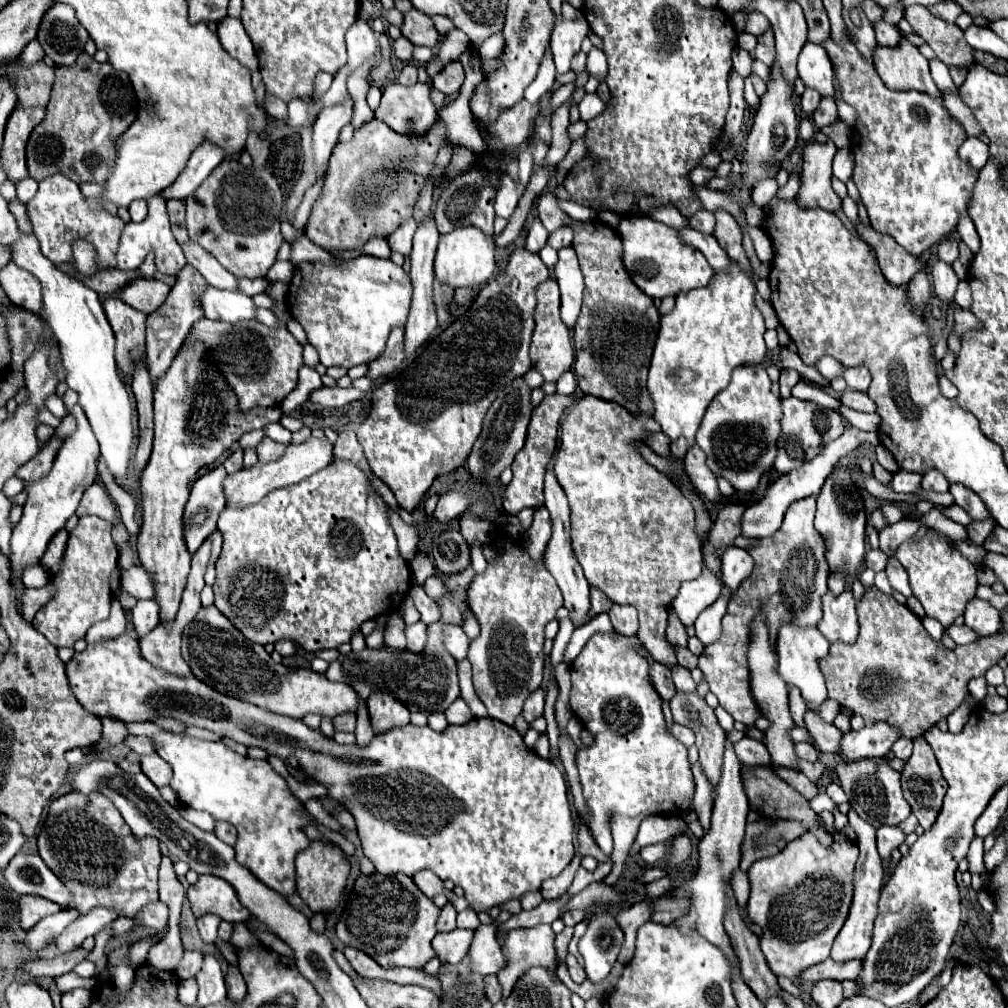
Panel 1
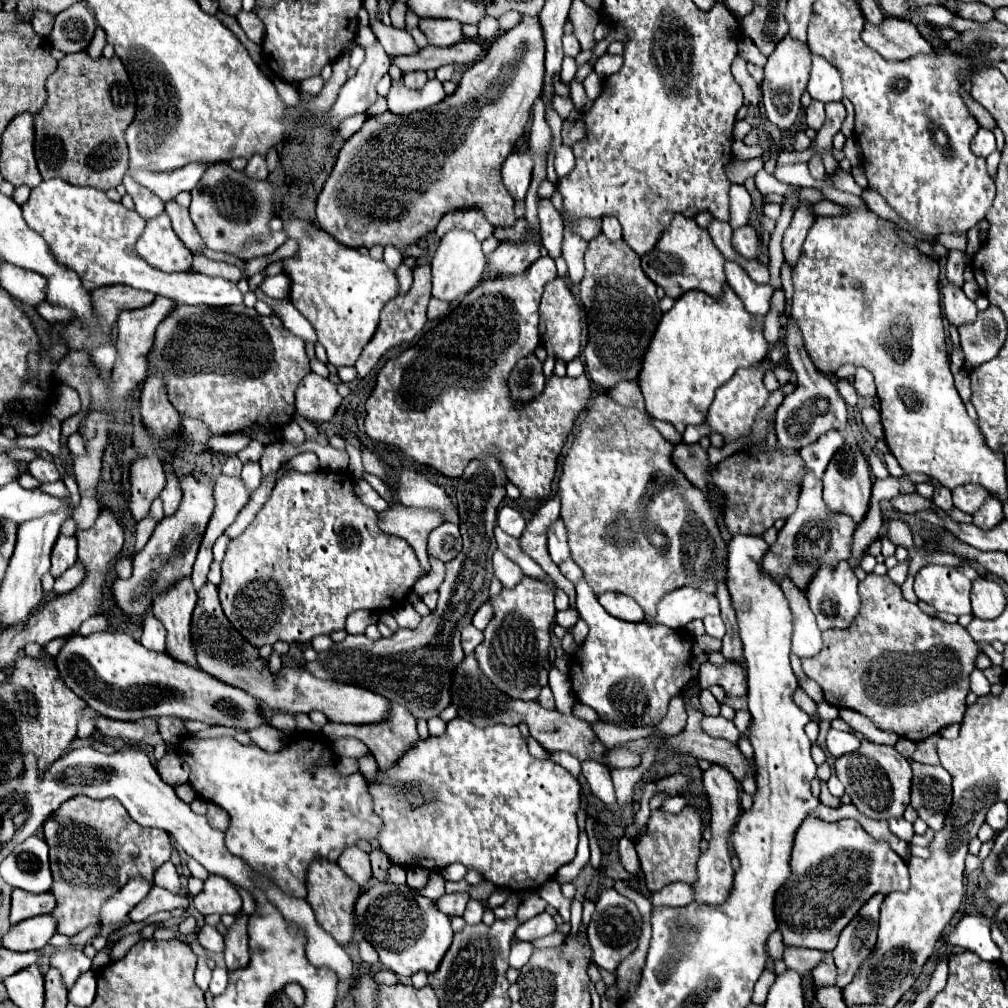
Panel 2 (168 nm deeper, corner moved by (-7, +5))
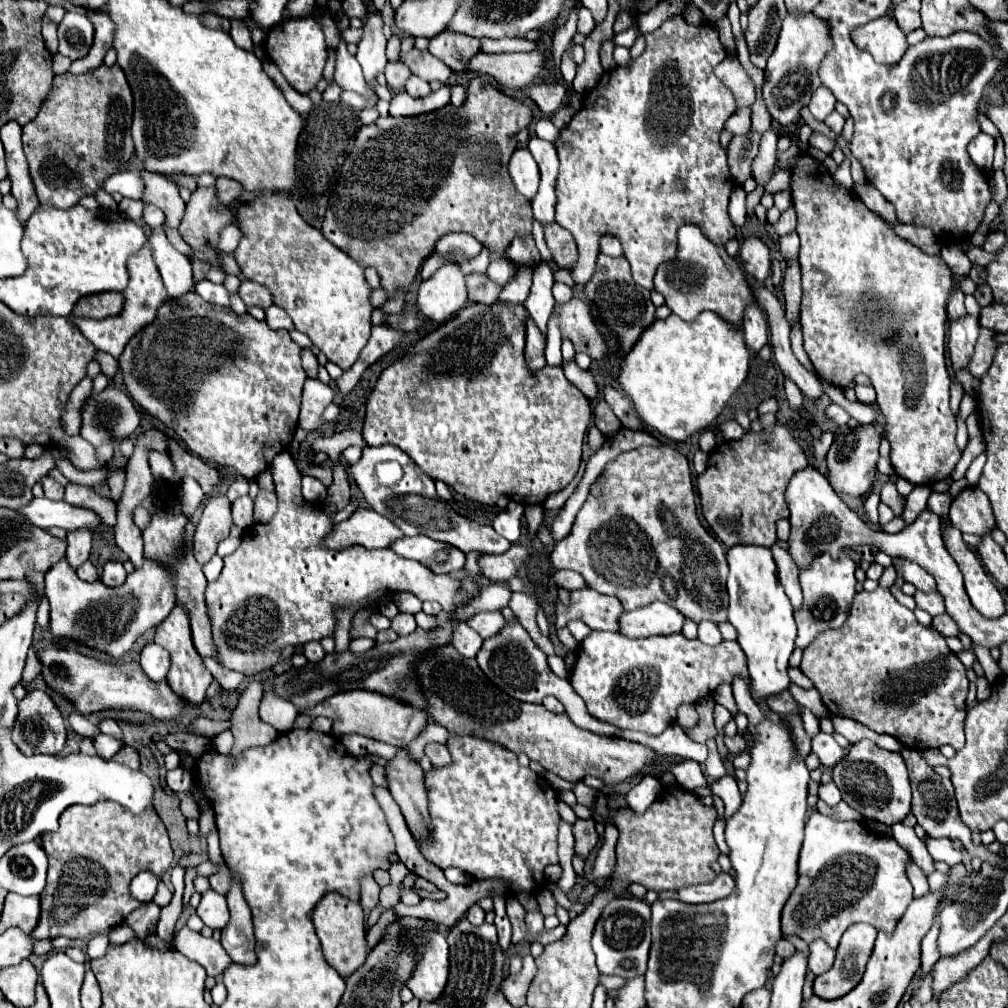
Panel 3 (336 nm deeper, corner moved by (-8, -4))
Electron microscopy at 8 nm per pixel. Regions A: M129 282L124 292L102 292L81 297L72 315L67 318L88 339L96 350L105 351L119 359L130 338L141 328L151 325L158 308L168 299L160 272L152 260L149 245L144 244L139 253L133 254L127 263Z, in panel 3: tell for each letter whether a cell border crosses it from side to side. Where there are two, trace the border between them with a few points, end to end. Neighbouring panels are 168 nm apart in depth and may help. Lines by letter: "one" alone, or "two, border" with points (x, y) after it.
A: two, border (123, 292), (123, 306), (115, 316), (98, 320), (72, 315)

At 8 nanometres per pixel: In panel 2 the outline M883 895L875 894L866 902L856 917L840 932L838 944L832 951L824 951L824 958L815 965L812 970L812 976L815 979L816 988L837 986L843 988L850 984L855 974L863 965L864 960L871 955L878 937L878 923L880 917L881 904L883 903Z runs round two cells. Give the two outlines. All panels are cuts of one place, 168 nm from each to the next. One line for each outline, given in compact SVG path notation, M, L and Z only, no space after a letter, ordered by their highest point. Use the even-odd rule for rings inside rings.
M875 894L866 902L856 917L840 932L838 944L832 950L836 966L834 985L843 988L850 984L855 974L871 955L878 937L878 923L883 895Z
M824 951L824 958L812 970L816 988L834 986L836 980L836 966L832 951Z

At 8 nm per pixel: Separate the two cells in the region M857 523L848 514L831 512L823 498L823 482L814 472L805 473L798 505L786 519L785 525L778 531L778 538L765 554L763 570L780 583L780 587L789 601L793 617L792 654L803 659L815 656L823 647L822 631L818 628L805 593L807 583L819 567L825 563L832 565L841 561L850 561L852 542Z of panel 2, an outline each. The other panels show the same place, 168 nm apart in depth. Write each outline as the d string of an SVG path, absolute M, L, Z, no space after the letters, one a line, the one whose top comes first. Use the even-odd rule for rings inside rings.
M814 472L805 473L798 505L778 531L778 538L765 554L763 570L778 583L789 577L801 591L806 591L807 583L819 567L825 563L832 565L850 561L852 542L857 523L848 514L831 512L823 498L823 482Z
M789 577L780 582L780 587L789 601L793 617L792 654L803 659L815 656L823 647L822 631L818 628L804 591L795 585Z

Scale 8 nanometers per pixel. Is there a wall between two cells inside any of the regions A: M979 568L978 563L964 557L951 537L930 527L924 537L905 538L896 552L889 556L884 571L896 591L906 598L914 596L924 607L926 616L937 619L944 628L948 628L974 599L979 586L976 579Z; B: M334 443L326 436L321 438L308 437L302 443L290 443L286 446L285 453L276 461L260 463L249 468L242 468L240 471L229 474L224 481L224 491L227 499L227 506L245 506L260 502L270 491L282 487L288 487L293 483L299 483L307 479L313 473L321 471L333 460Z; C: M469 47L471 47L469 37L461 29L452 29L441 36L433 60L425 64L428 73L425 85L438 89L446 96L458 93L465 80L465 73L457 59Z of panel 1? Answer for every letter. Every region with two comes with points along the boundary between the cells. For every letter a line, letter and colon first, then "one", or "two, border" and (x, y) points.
A: two, border (893, 555), (905, 570), (909, 587), (914, 595)
B: one
C: two, border (456, 61), (450, 60), (431, 79), (431, 86)

